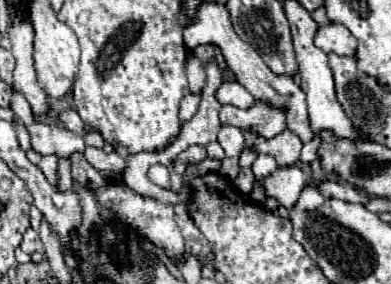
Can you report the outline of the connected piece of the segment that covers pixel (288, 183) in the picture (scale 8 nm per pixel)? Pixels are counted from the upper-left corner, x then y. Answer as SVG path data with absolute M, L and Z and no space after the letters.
M278 167L270 177L266 177L264 193L268 197L274 197L286 209L290 209L296 203L308 179L310 175L306 175L298 167Z

